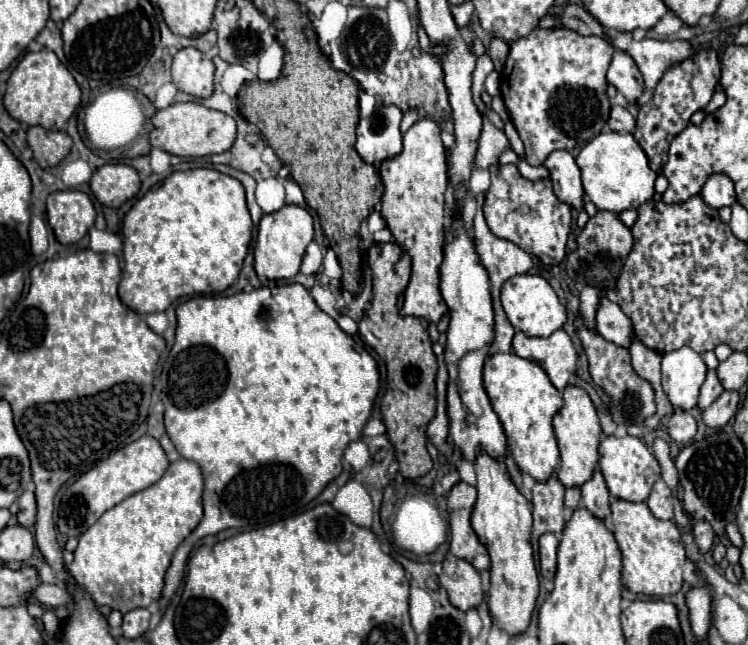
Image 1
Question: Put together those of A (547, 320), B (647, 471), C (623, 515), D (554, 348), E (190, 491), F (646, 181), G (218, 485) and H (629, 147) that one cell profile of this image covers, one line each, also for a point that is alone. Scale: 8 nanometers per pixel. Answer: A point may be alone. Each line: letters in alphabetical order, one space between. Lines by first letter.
A
B
C
D
E
F H
G

